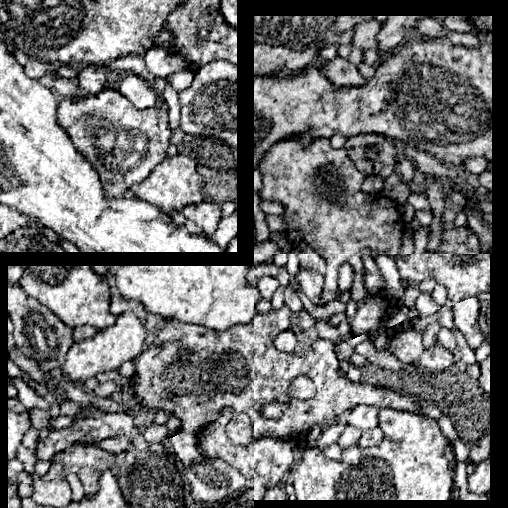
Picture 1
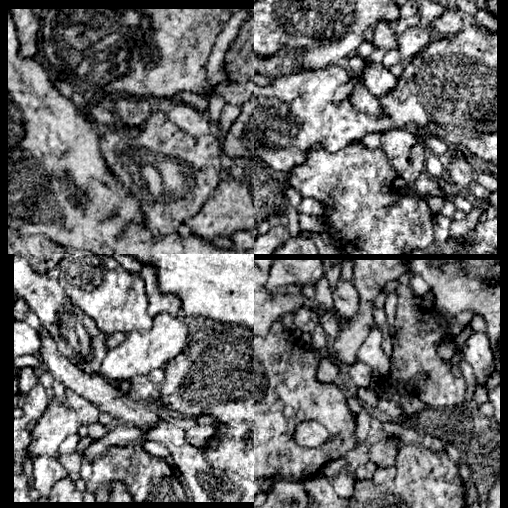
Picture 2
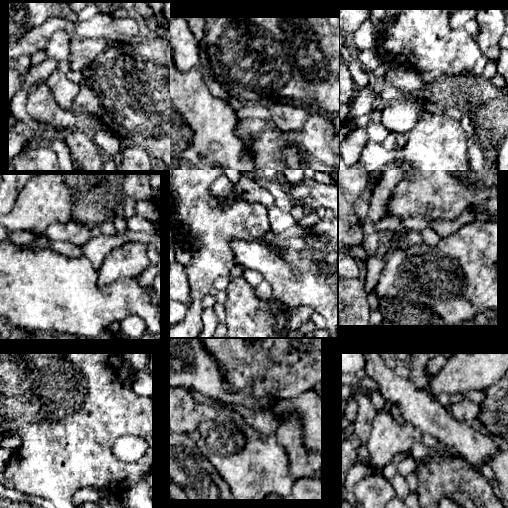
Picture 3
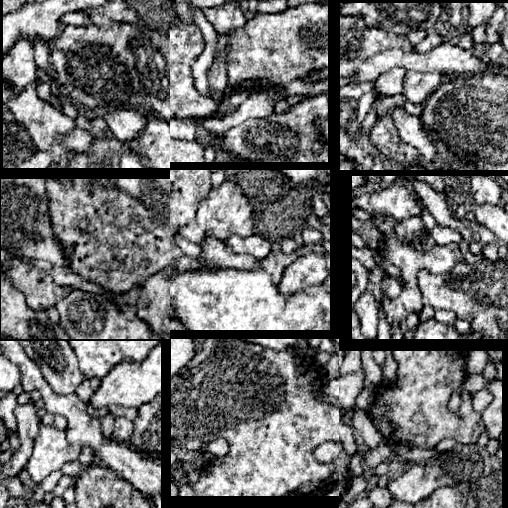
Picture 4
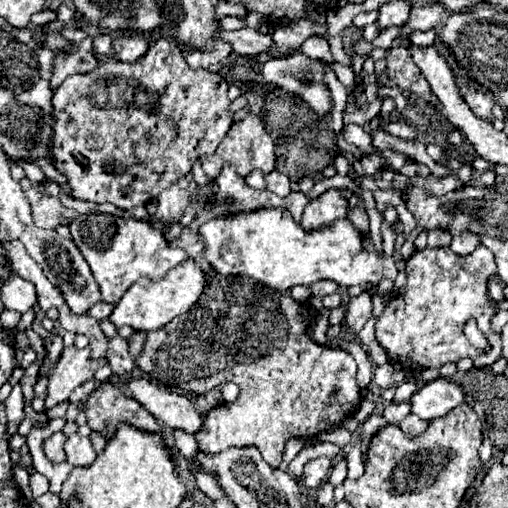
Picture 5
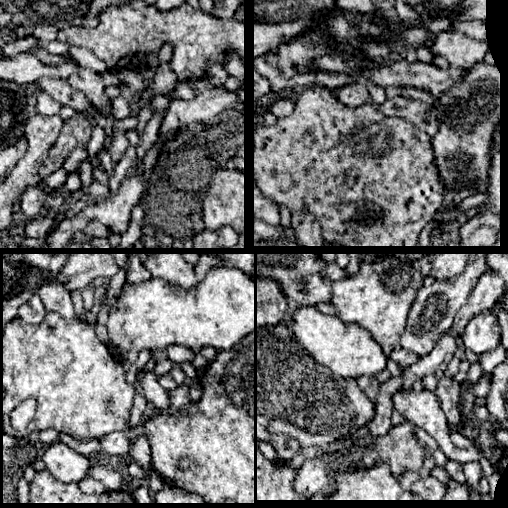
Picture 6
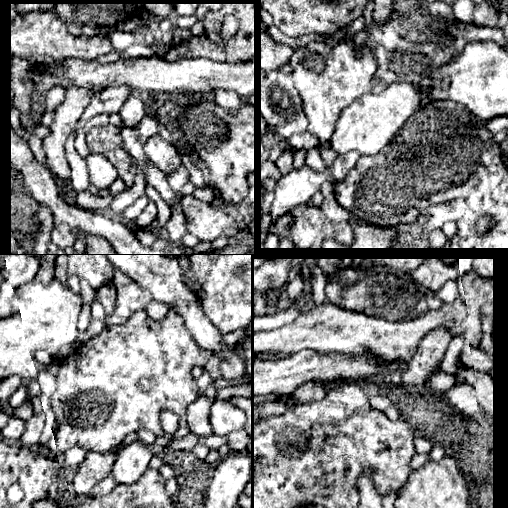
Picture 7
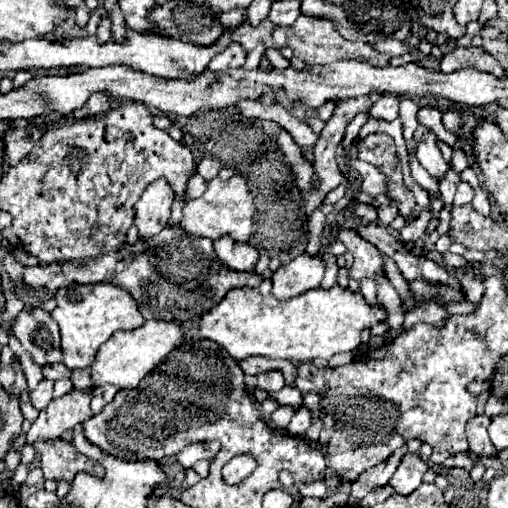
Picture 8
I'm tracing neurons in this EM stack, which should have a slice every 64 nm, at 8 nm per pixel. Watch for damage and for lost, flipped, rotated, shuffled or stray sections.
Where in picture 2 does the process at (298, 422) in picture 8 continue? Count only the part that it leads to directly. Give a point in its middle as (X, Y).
(364, 217)

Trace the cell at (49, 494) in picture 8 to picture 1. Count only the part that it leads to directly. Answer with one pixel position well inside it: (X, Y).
(51, 489)

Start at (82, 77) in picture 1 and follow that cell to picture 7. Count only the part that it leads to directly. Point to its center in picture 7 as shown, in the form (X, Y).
(310, 393)

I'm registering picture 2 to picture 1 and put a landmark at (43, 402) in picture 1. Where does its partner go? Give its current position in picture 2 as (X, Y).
(84, 409)

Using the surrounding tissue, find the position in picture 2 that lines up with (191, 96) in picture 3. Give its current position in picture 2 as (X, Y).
(29, 86)

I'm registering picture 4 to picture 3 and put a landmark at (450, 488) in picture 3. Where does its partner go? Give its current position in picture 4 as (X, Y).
(110, 507)

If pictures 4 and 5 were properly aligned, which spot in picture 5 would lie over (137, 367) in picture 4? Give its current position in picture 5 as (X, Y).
(155, 291)

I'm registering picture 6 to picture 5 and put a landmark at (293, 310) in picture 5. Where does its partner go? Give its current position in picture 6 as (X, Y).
(208, 371)

